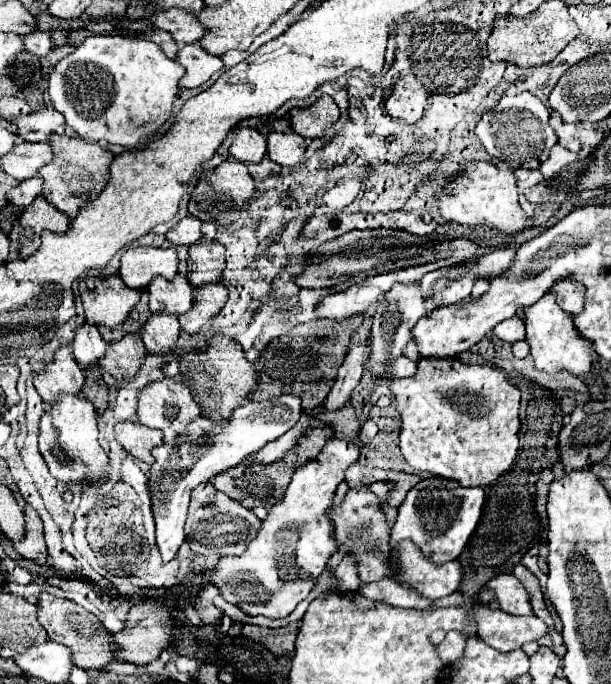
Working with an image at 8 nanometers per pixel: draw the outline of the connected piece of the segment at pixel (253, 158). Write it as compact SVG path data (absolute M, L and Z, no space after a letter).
M243 127L237 131L229 155L241 163L261 163L267 155L267 139L257 129Z

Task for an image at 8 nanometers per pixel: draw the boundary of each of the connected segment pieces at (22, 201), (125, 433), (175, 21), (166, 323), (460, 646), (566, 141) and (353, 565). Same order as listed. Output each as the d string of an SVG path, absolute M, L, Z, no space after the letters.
M33 177L33 179L25 179L21 181L15 189L11 189L7 193L7 199L17 205L19 209L25 209L29 207L29 203L33 203L35 197L41 195L41 189L43 189L43 179L41 177Z
M117 423L115 425L115 439L135 457L145 463L153 463L151 449L157 443L163 443L163 433L157 429L149 429L141 423Z
M181 9L159 11L151 17L151 21L155 23L155 27L169 31L177 43L199 45L199 41L205 37L205 25L197 19L197 15Z
M151 315L147 325L141 329L143 343L147 351L153 351L157 357L167 357L177 339L181 337L179 321L173 315Z
M457 630L449 631L445 639L439 643L439 657L445 667L449 663L455 663L463 655L463 651L465 651L465 635Z
M563 123L559 129L555 129L555 133L559 137L559 145L567 147L569 151L579 151L581 141L579 141L579 133L577 133L577 125Z
M345 555L341 559L341 563L333 569L337 587L333 593L343 593L343 591L357 591L361 585L361 579L357 575L357 559L353 559L353 555Z

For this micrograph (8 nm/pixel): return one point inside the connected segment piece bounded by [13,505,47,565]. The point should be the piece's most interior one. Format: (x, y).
(33, 548)

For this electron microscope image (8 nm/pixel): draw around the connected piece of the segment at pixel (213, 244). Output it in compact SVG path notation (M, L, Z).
M199 239L189 247L187 279L193 287L219 283L225 269L225 247L217 241Z

